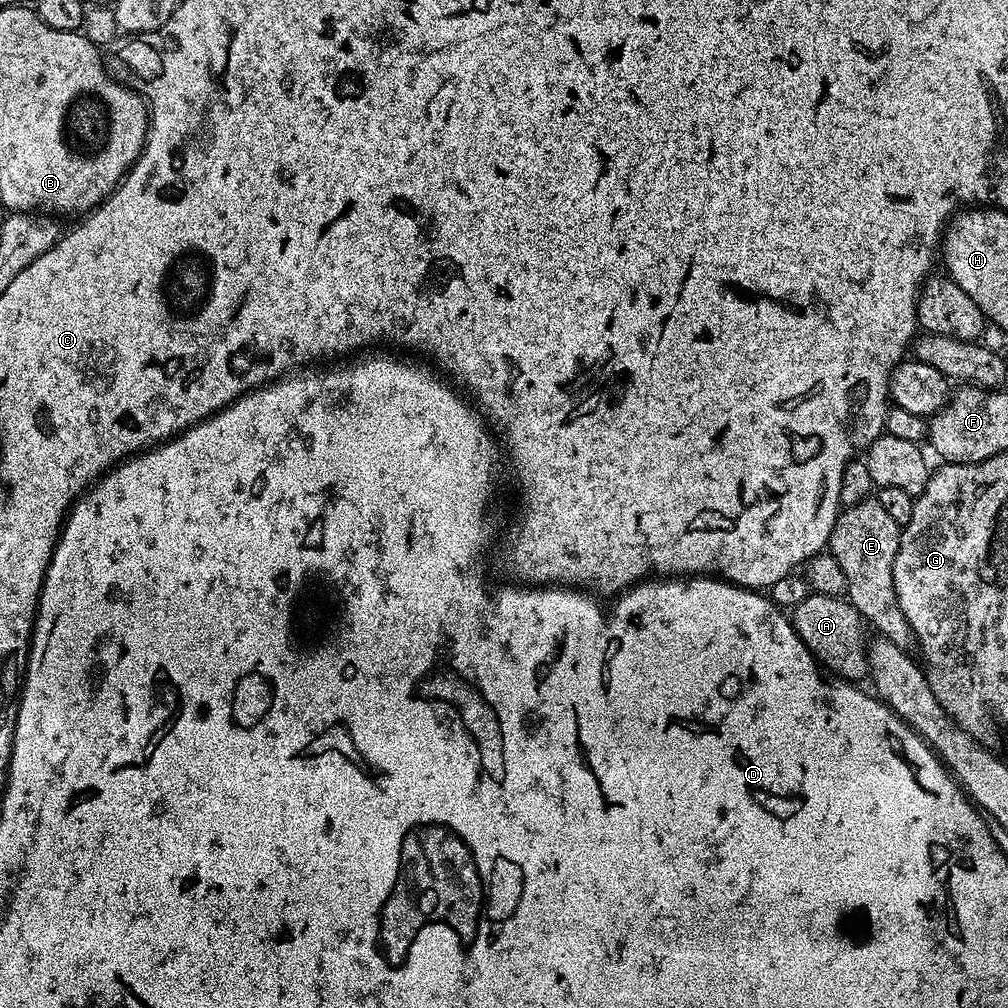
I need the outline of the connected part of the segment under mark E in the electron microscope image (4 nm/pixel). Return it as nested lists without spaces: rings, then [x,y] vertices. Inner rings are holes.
[[[874,498],[849,504],[841,511],[834,522],[834,528],[828,539],[827,551],[837,559],[846,576],[846,599],[860,614],[865,625],[877,628],[885,640],[894,642],[894,646],[908,650],[913,647],[914,637],[902,606],[894,594],[894,554],[898,554],[901,525],[882,510]]]

